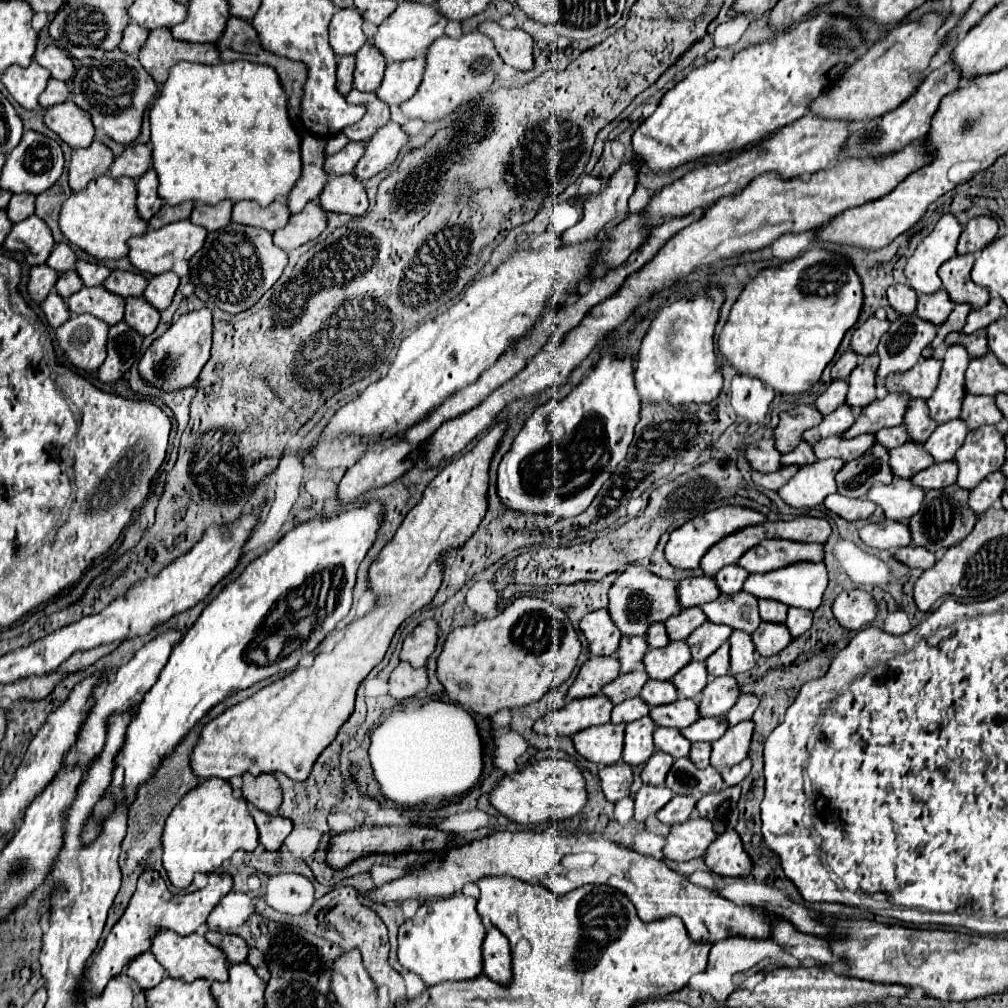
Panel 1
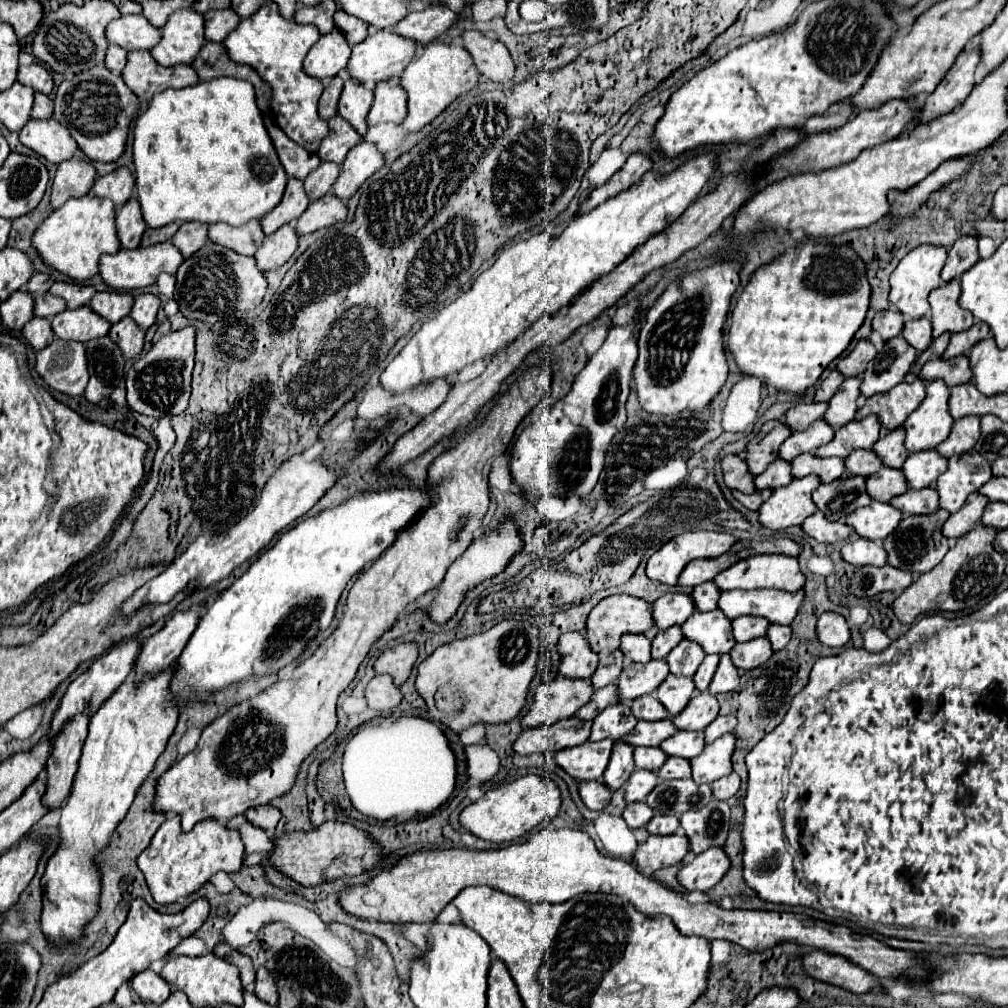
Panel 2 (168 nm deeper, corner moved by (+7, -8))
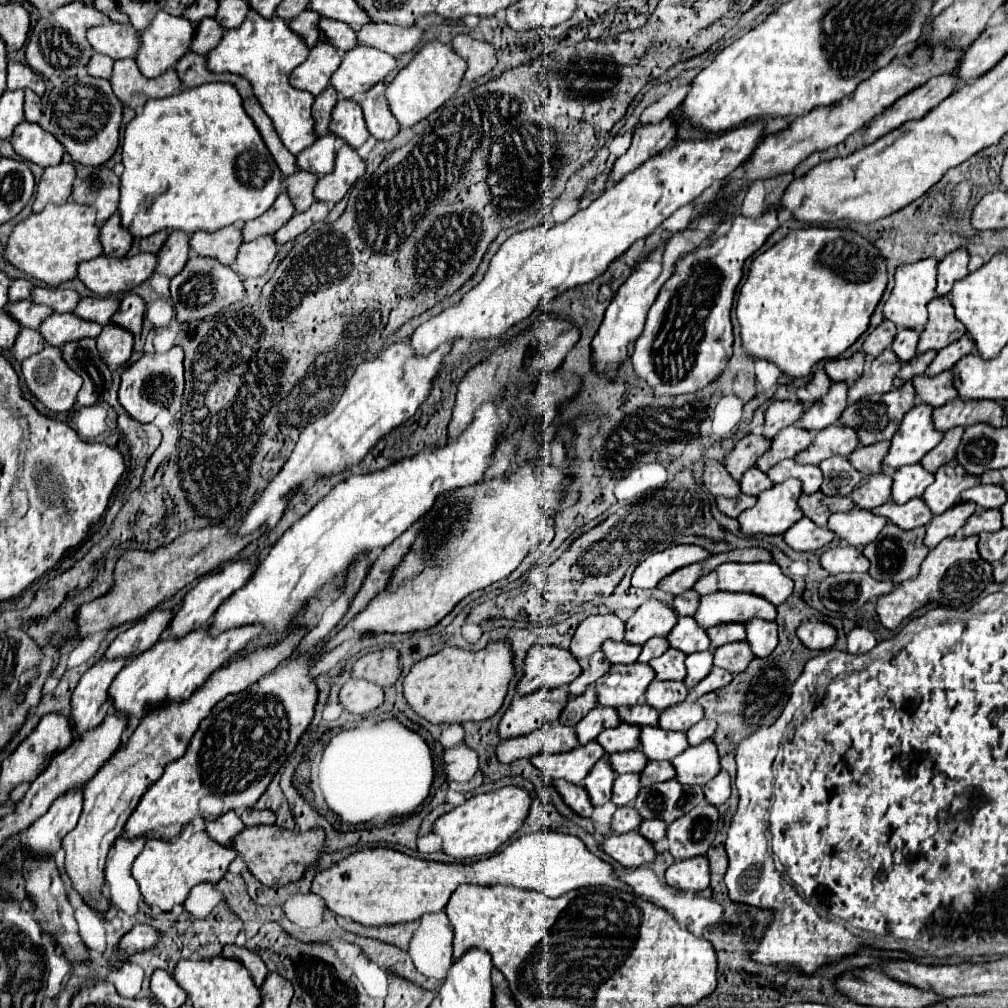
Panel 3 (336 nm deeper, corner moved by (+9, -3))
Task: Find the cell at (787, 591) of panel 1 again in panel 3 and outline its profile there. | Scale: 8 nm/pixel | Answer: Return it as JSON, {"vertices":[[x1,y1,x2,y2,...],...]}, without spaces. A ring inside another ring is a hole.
{"vertices":[[715,591,701,599,699,611,695,613,697,623,701,623,701,627,707,629,729,621,749,621,753,617,775,621,777,607,755,593]]}

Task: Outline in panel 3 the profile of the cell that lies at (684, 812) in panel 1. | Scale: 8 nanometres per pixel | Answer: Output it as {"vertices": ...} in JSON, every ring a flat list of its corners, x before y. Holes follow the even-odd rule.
{"vertices":[[645,819,643,823,641,823,641,835,643,837,647,837,649,841,659,841,659,839,663,839,665,837,665,833,667,833,667,823,663,821,663,819]]}

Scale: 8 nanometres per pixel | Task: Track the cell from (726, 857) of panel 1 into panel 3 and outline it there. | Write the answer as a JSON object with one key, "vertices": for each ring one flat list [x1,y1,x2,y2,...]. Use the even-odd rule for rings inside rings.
{"vertices":[[691,857,687,861,677,861,665,871,667,885,677,891,703,891,709,887,709,859,707,857]]}

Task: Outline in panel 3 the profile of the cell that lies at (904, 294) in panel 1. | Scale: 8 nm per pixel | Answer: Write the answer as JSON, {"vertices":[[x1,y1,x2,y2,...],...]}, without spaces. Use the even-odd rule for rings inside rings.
{"vertices":[[883,319,881,325,877,325,875,329,871,329,867,333,865,343,863,343,863,351,867,353,869,359,873,359,893,343,895,335,897,335,897,327,889,319]]}

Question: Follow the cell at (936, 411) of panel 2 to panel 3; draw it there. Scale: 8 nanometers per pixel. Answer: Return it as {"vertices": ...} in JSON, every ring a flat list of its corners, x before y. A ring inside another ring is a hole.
{"vertices":[[917,403,905,413,897,433,891,439,891,449,885,457,883,469,899,469,903,465,919,463,923,455,943,439,943,431,935,429,931,413,933,407,927,407,927,403]]}

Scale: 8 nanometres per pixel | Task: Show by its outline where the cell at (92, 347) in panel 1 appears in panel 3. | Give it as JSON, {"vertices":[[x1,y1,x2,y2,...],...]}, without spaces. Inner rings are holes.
{"vertices":[[51,343,45,345,43,351,31,355,29,359,25,359,21,363,21,371,23,371,23,379,27,383,27,387,33,391,33,395,51,411,55,413,63,413,69,411,75,405,77,393,83,385,83,379,67,365,67,361,63,359,61,347,53,347]]}

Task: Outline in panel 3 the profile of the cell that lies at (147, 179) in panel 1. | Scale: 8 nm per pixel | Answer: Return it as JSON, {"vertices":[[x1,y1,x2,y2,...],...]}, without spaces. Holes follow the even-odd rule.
{"vertices":[[113,213,109,221,101,227,101,243,103,243,103,255,109,257,125,257,131,249,133,235,121,225,119,213]]}

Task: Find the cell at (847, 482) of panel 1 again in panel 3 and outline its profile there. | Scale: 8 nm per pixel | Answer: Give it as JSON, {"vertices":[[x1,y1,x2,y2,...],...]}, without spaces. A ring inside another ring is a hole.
{"vertices":[[815,491,811,495,801,493,799,507,805,517,809,517,819,527,823,527,823,525,827,525,829,515,833,515,837,511,851,511,855,507,855,503,843,495,825,495,823,491]]}

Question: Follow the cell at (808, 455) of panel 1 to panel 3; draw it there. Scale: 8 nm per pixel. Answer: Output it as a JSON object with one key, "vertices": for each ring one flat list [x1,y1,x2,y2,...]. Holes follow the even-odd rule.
{"vertices":[[751,467,749,471,745,471,745,475,741,477,739,483,741,483,741,491,745,495,759,495,761,491,765,491,773,485,769,475,763,473,759,467]]}

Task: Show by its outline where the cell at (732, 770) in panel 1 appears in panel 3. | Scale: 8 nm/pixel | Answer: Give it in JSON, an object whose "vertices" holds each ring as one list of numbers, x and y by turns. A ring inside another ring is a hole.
{"vertices":[[719,771,717,777,713,777,709,783,703,785,705,799,713,805,721,805,729,799,731,795,731,777,727,771]]}

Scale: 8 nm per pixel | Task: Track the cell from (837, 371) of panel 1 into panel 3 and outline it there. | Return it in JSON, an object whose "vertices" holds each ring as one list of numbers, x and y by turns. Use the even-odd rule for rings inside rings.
{"vertices":[[817,369,817,371,813,373,813,379,811,379,805,387,801,387,801,389,797,391,797,397,799,397,803,403,813,403,813,401,821,399,823,395,827,395,829,387,831,387,831,379,827,377,827,373,825,373,823,369]]}

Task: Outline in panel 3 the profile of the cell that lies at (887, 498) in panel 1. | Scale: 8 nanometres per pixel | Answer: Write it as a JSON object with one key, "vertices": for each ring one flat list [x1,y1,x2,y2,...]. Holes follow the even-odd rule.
{"vertices":[[851,509,847,513,835,513,831,515,827,527,839,535,843,541,847,541,853,547,865,547,867,543,875,541,879,531,887,525,887,519,881,515,875,515,869,509]]}

